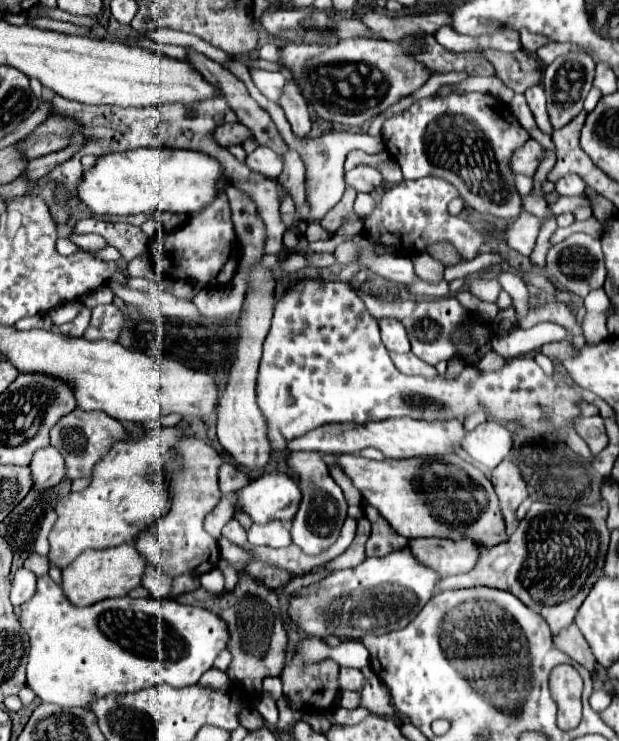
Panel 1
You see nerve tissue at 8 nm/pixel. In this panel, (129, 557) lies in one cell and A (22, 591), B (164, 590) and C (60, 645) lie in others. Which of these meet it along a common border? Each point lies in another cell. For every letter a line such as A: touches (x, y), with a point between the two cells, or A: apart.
A: apart
B: touches (144, 574)
C: touches (92, 603)

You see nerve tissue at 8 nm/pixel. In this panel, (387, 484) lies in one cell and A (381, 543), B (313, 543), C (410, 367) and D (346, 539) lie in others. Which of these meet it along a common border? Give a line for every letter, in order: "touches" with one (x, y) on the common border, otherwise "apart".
A: touches (385, 520)
B: touches (324, 461)
C: apart
D: apart

